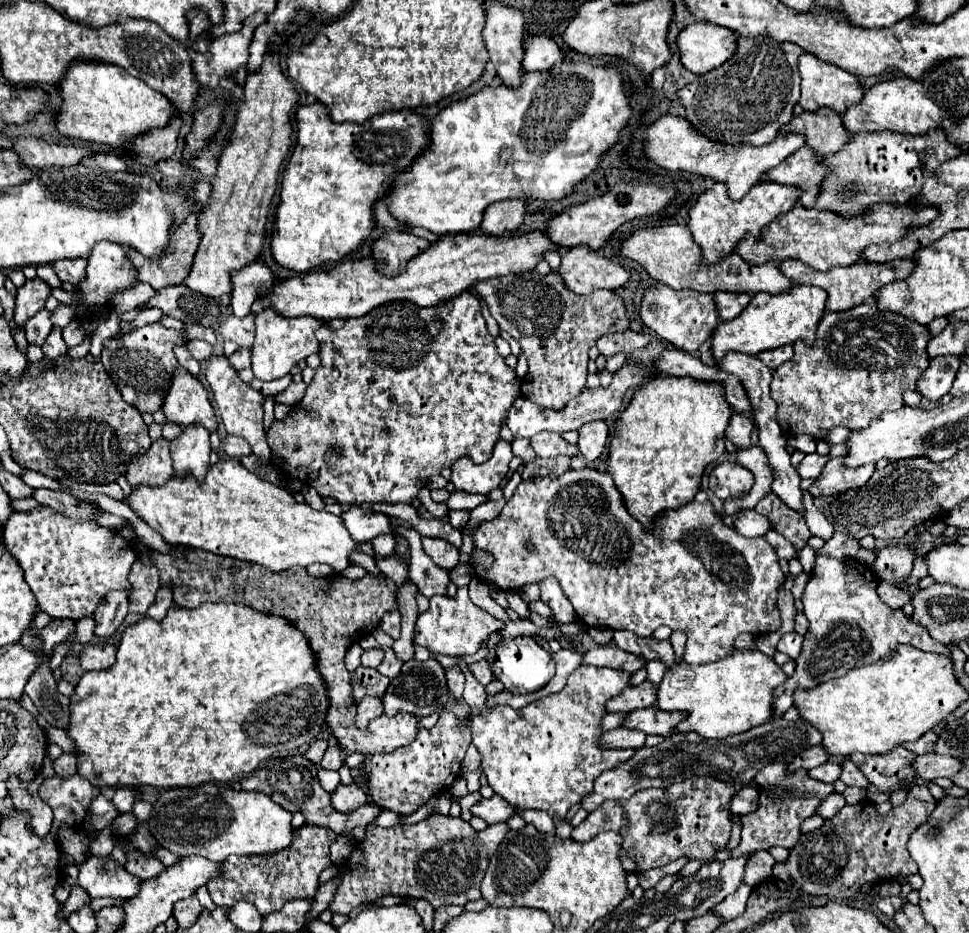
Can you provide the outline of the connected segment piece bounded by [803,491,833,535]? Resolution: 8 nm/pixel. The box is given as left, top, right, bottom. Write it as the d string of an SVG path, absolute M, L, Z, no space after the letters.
M803 491L803 517L807 521L807 527L813 535L833 535L833 525L825 519L825 515L813 505L813 497L809 491Z

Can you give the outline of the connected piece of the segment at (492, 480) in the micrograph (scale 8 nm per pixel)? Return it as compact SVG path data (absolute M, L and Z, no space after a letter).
M499 439L495 443L493 455L487 463L477 465L477 463L473 463L473 459L457 459L457 463L453 463L453 467L451 467L451 471L453 471L451 483L459 491L487 495L501 485L505 473L509 471L511 459L513 459L511 443L505 439Z

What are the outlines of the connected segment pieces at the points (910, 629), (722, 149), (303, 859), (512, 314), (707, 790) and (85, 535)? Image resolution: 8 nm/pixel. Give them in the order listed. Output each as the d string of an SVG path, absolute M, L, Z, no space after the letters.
M817 557L815 569L807 581L803 605L805 615L811 623L801 655L797 657L795 673L777 687L777 709L775 717L783 715L793 705L795 689L811 689L835 677L843 677L845 671L855 667L877 663L881 657L895 651L897 645L907 643L923 651L949 655L949 647L933 641L919 623L913 623L901 609L885 605L877 595L879 579L869 567L857 561L837 561L831 557Z
M665 115L657 119L645 133L645 153L651 157L659 167L669 171L689 171L703 175L713 181L723 181L729 187L731 199L743 199L759 181L761 177L785 161L791 153L795 153L801 145L805 145L805 135L801 133L785 133L779 135L773 143L753 147L753 145L727 145L721 141L713 141L701 131L697 131L687 119Z
M303 825L299 829L293 831L293 843L285 849L285 851L279 851L277 855L255 855L255 857L235 857L231 855L223 865L225 865L225 875L221 879L213 879L213 883L207 885L209 893L211 893L211 899L215 901L215 905L219 907L233 907L235 903L239 901L247 901L251 905L255 905L255 909L265 917L269 913L275 913L279 911L285 901L291 901L291 899L311 899L315 893L317 893L317 877L319 873L331 865L331 859L329 859L329 845L335 841L335 833L327 827L319 827L319 825Z
M535 271L505 275L505 279L477 283L475 289L485 299L499 329L507 331L527 357L529 373L523 377L521 395L553 411L561 411L585 389L587 353L591 345L595 345L605 333L629 329L627 305L615 291L599 289L587 297L577 295L569 291L561 275L553 271L545 277Z
M695 775L667 789L641 789L625 801L603 803L581 825L605 825L605 829L611 825L611 829L623 835L621 861L627 873L663 867L679 857L713 861L729 843L729 803L733 793L735 787L729 783Z
M49 507L11 515L3 529L3 543L21 563L25 581L37 597L39 609L53 619L79 621L91 617L107 591L129 587L127 575L137 559L133 545L127 543L119 531L105 529L91 521L73 523Z

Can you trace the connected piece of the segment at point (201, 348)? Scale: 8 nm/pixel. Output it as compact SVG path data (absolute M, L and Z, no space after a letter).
M189 341L187 349L189 349L191 357L197 361L207 361L213 357L213 347L207 341Z

